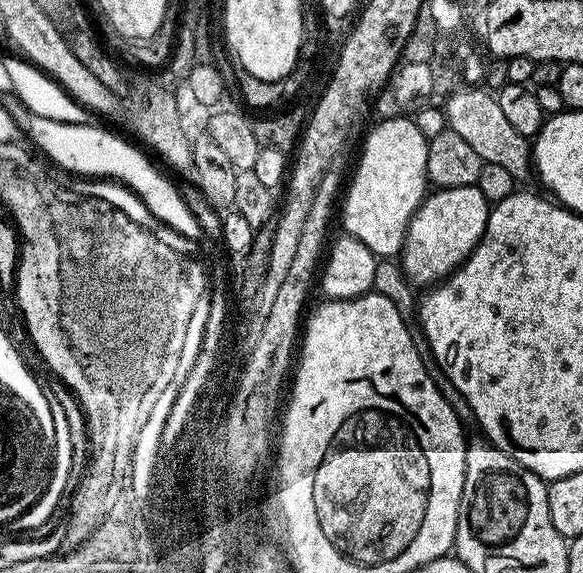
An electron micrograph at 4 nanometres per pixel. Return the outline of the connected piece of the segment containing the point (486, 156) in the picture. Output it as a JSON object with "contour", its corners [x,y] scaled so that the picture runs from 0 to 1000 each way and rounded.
{"contour":[[[794,150],[765,182],[760,182],[760,194],[768,222],[780,232],[787,234],[787,241],[796,241],[808,257],[815,260],[815,269],[822,269],[822,276],[834,286],[847,286],[849,290],[863,290],[870,297],[877,297],[882,311],[894,311],[901,300],[901,279],[904,286],[904,267],[909,264],[911,251],[902,239],[890,234],[890,227],[883,227],[883,220],[877,220],[877,213],[870,213],[863,192],[856,192],[856,178],[851,166],[840,164],[830,152]]]}

